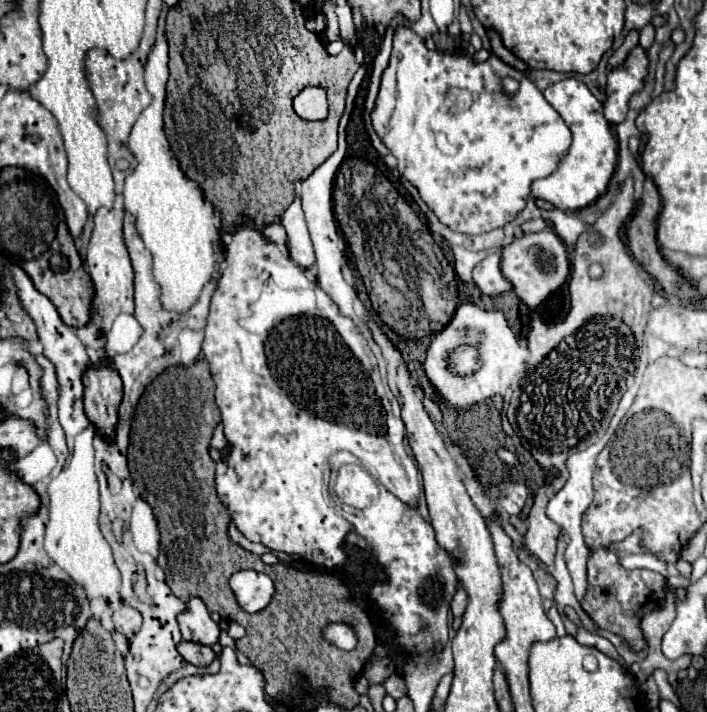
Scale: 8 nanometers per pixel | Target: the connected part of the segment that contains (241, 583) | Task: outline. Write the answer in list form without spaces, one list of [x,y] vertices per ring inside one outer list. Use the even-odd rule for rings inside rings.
[[[256,570],[236,572],[230,578],[230,588],[238,603],[247,603],[247,607],[253,607],[257,612],[269,604],[275,591],[272,580]]]

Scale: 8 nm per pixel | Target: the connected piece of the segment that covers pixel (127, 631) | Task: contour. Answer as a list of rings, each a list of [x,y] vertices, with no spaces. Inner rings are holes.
[[[122,606],[120,610],[116,610],[112,620],[114,620],[116,632],[120,632],[124,636],[136,634],[140,630],[140,624],[142,624],[140,612],[136,608],[132,608],[132,606]]]

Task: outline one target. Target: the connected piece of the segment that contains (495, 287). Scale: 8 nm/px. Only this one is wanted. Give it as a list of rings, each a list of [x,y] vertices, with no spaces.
[[[490,252],[472,272],[472,280],[474,284],[480,288],[480,292],[484,296],[500,296],[506,294],[508,290],[512,290],[512,282],[504,278],[502,270],[500,270],[500,252]]]

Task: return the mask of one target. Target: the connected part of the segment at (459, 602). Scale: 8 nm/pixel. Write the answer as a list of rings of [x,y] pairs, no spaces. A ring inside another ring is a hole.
[[[458,588],[458,592],[452,598],[452,606],[450,606],[452,608],[452,614],[454,616],[462,616],[464,610],[466,610],[466,602],[468,602],[468,594],[462,588]]]

